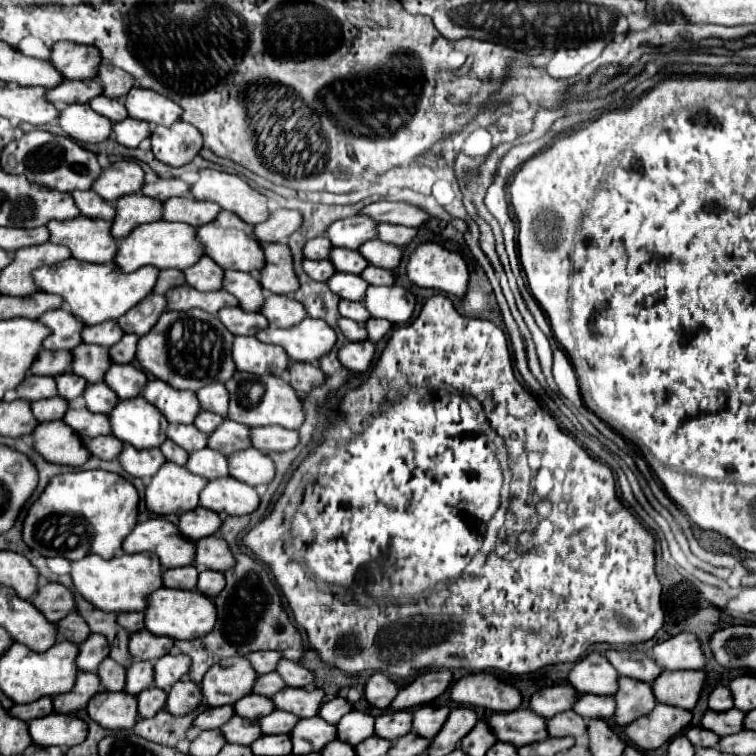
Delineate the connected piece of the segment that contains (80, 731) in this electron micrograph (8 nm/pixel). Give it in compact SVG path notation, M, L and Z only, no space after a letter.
M49 713L45 717L29 721L29 735L31 741L39 747L49 747L49 745L71 747L85 739L87 725L75 715Z

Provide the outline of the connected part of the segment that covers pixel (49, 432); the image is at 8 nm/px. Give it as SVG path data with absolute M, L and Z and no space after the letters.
M61 421L39 423L33 429L31 439L33 449L49 463L79 467L89 459L89 451L79 435Z

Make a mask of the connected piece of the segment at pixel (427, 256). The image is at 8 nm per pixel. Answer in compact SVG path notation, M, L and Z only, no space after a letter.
M419 243L407 261L407 277L419 287L437 289L463 297L467 291L467 263L459 253L447 251L437 243Z

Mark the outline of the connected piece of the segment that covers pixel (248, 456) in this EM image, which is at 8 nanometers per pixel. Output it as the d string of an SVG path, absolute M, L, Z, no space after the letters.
M253 447L235 451L235 455L227 457L227 463L229 463L229 475L237 477L237 481L243 481L251 487L267 485L275 475L273 461Z

